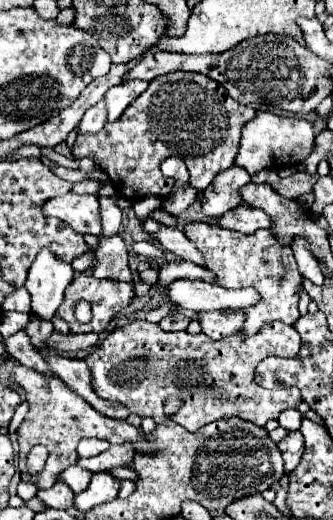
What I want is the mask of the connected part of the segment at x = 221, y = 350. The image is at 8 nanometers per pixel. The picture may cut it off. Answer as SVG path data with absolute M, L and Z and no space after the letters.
M133 319L111 331L103 343L85 357L85 363L91 371L91 387L101 399L117 401L139 417L151 417L155 423L167 419L163 403L169 395L183 397L185 405L179 413L171 415L171 419L193 433L207 423L229 417L239 417L263 427L269 419L277 419L281 411L295 409L301 403L297 387L269 391L253 381L253 373L265 357L295 357L299 347L301 337L295 327L277 321L265 325L263 331L251 337L235 333L227 339L213 341L203 333L165 333L157 323Z

